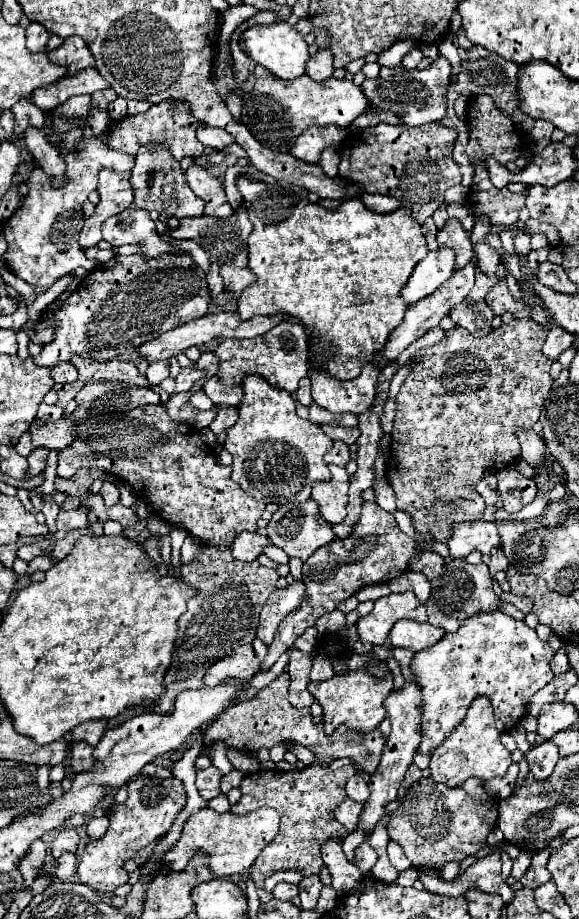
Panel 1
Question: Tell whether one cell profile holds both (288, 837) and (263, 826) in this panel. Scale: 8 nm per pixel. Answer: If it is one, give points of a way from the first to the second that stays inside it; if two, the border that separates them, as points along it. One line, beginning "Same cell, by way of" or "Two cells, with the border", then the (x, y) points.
Two cells, with the border (238, 815), (247, 815), (261, 806), (274, 808), (280, 814), (279, 833), (276, 835), (275, 840), (268, 843), (262, 849), (259, 855)

